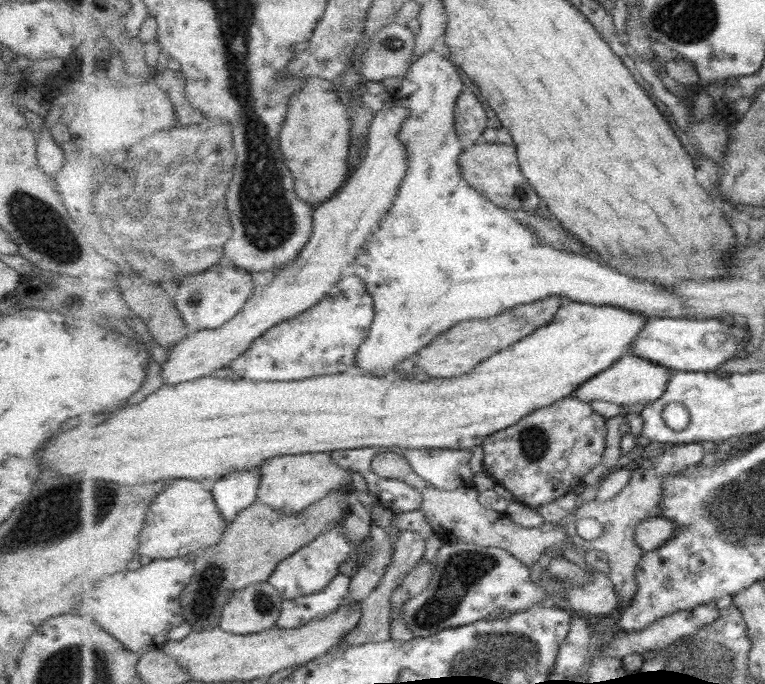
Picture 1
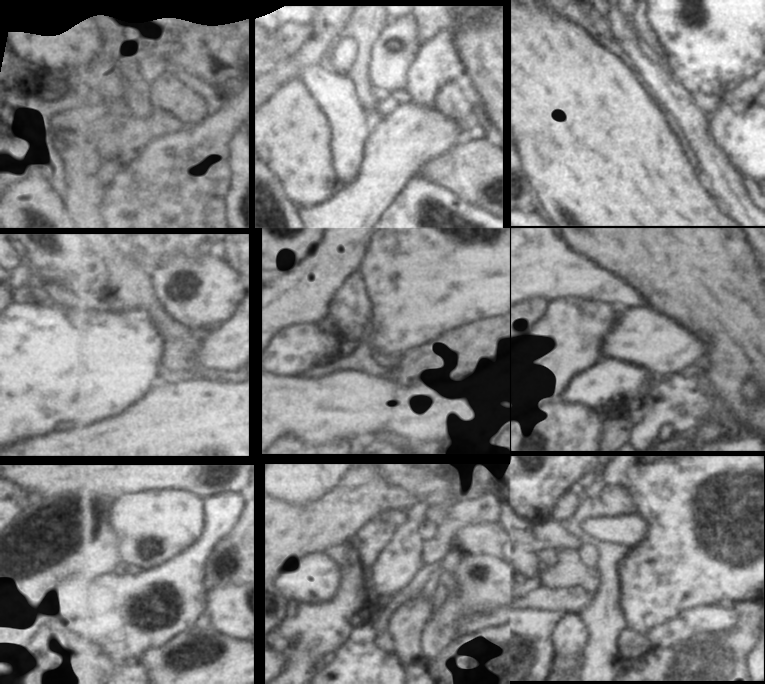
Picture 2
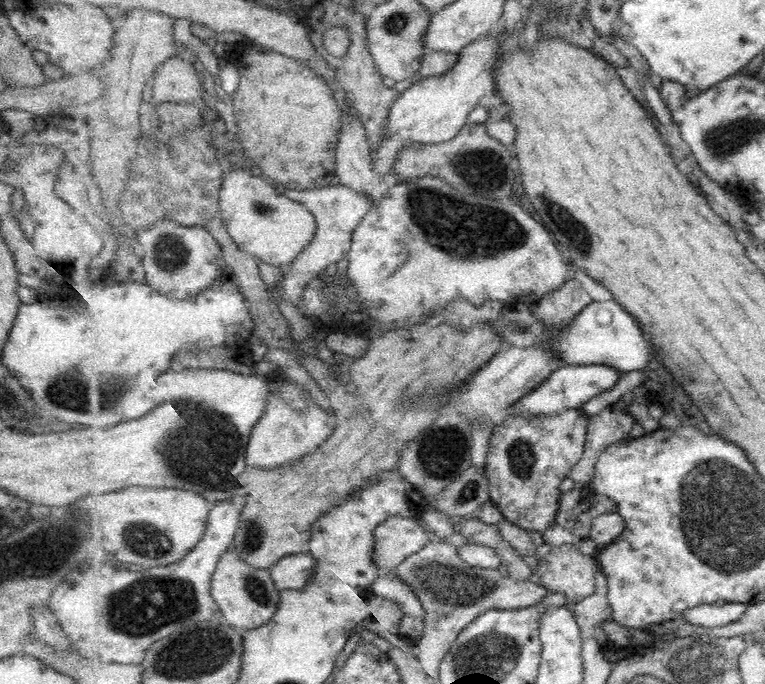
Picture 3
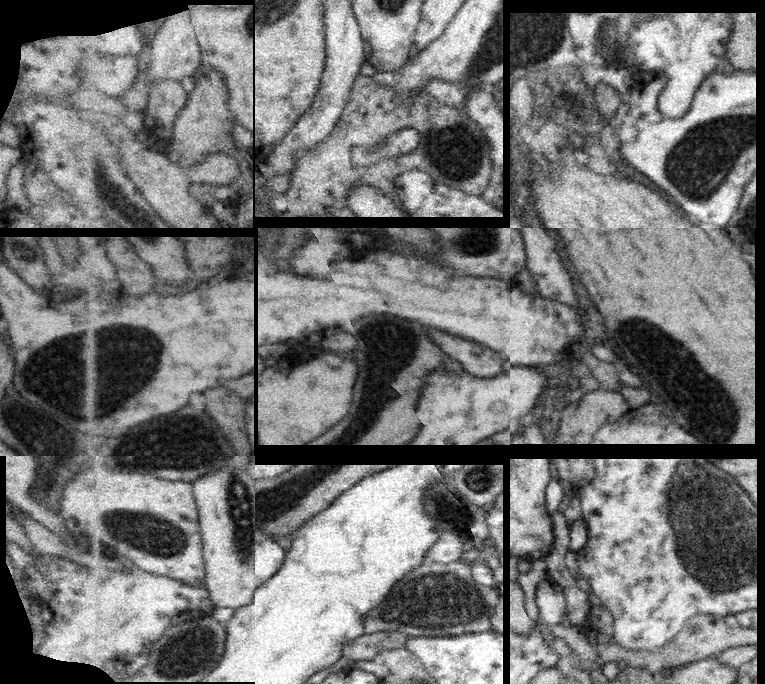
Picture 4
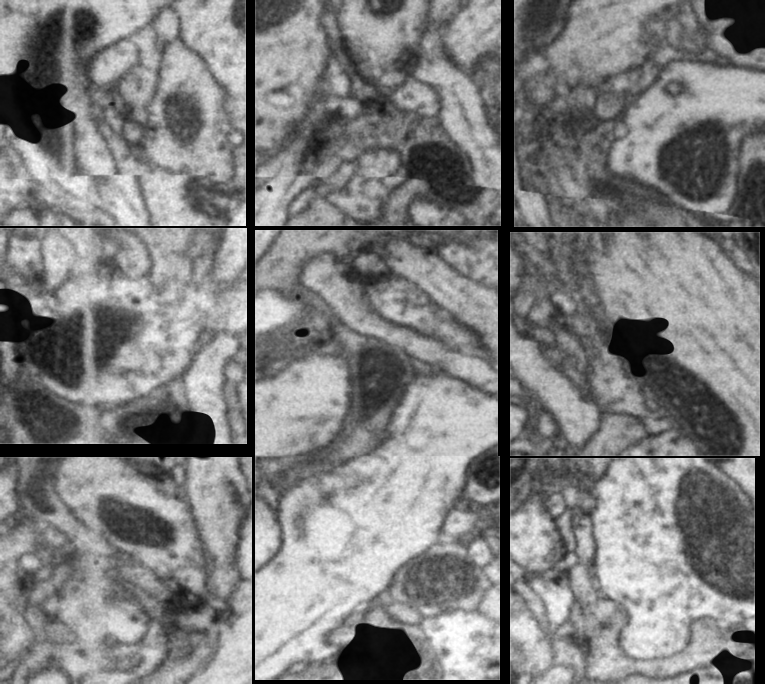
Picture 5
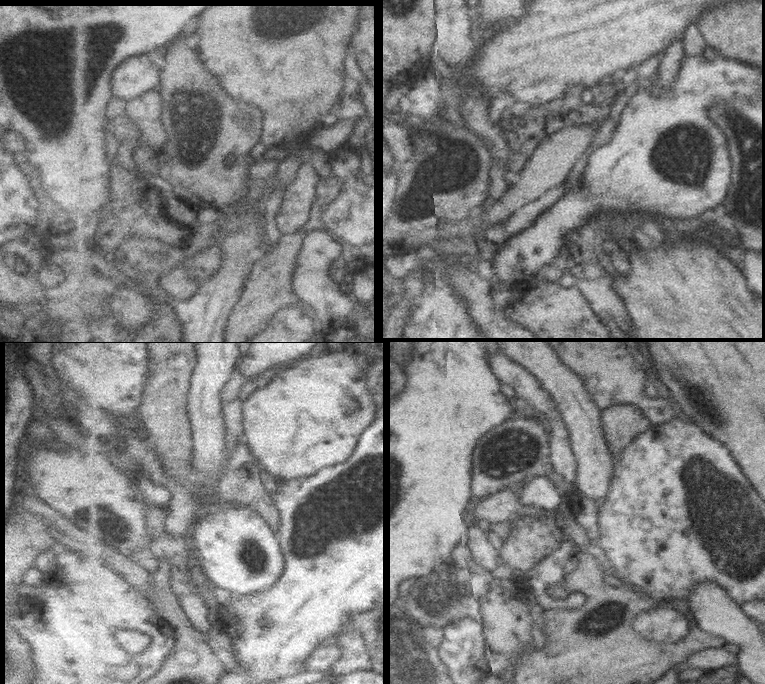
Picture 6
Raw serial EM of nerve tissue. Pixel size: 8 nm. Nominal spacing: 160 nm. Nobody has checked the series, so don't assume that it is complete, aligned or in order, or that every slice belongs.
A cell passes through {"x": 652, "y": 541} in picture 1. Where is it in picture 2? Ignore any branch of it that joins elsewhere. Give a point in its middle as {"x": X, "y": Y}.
{"x": 628, "y": 531}

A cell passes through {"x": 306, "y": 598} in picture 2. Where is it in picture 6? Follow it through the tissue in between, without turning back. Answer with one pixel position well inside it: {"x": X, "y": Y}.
{"x": 237, "y": 549}

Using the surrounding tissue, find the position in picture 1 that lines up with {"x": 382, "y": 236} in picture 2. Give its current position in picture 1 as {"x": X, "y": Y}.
{"x": 375, "y": 238}

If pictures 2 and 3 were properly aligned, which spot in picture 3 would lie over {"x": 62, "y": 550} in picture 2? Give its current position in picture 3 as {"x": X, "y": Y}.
{"x": 71, "y": 550}

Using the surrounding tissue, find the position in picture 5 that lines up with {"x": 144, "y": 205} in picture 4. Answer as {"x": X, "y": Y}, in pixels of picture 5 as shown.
{"x": 142, "y": 192}

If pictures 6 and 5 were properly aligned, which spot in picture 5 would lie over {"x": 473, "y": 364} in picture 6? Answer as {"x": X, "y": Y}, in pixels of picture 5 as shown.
{"x": 464, "y": 377}

